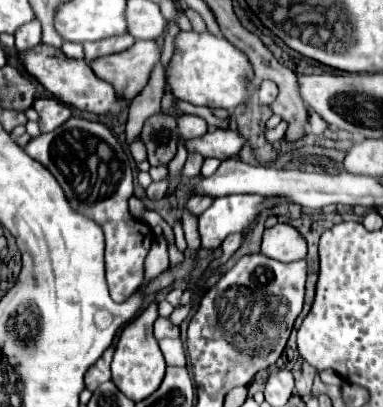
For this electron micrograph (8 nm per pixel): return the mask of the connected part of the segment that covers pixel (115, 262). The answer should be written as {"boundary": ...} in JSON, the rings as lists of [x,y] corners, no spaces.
{"boundary":[[[75,116],[57,130],[31,138],[25,152],[57,178],[77,212],[93,218],[103,228],[107,242],[105,272],[109,294],[115,302],[125,302],[143,284],[145,258],[153,244],[152,228],[142,220],[133,218],[127,210],[127,200],[133,194],[129,156],[105,124]]]}

